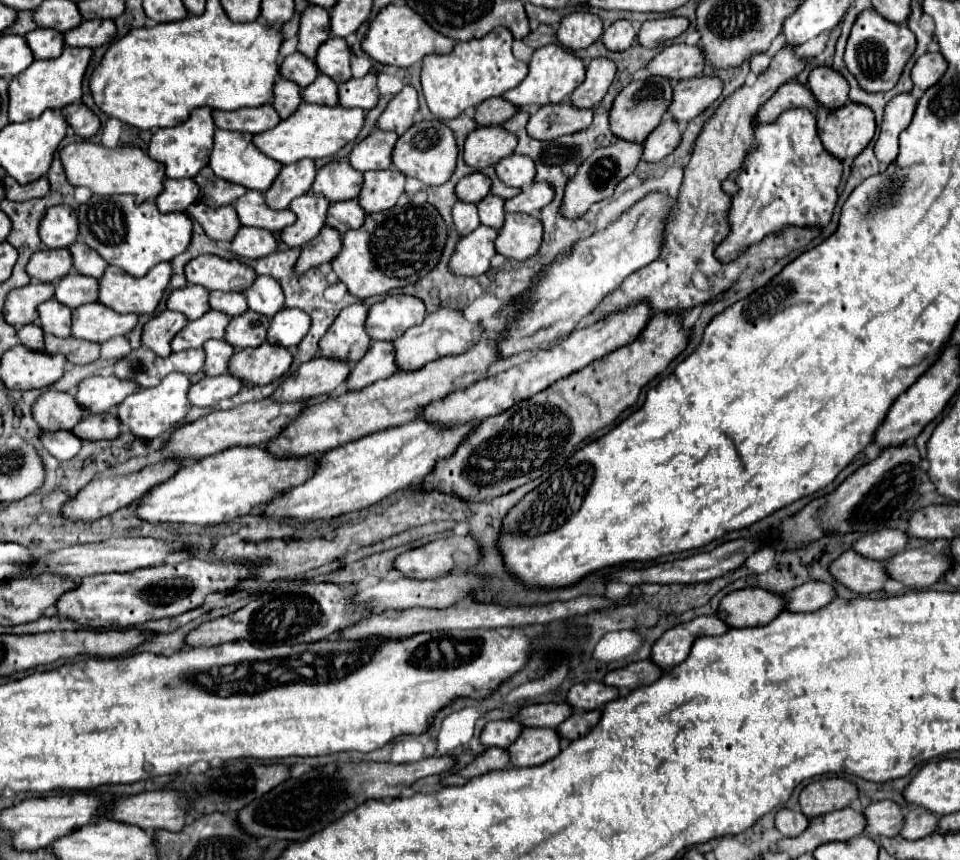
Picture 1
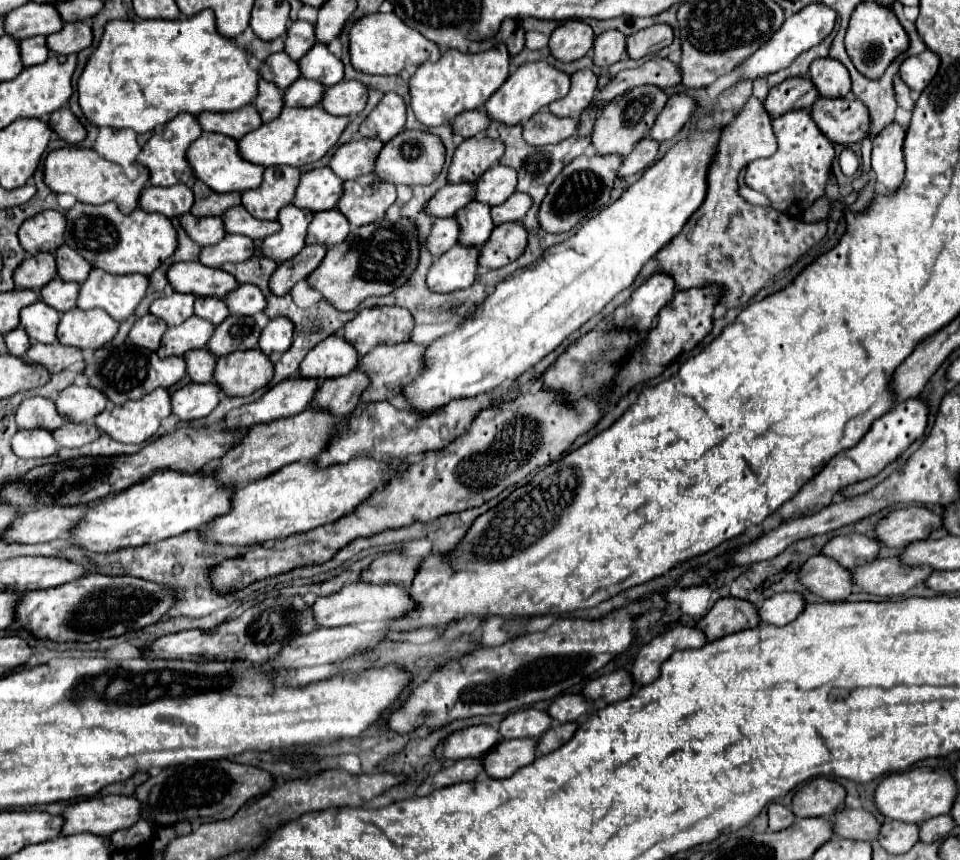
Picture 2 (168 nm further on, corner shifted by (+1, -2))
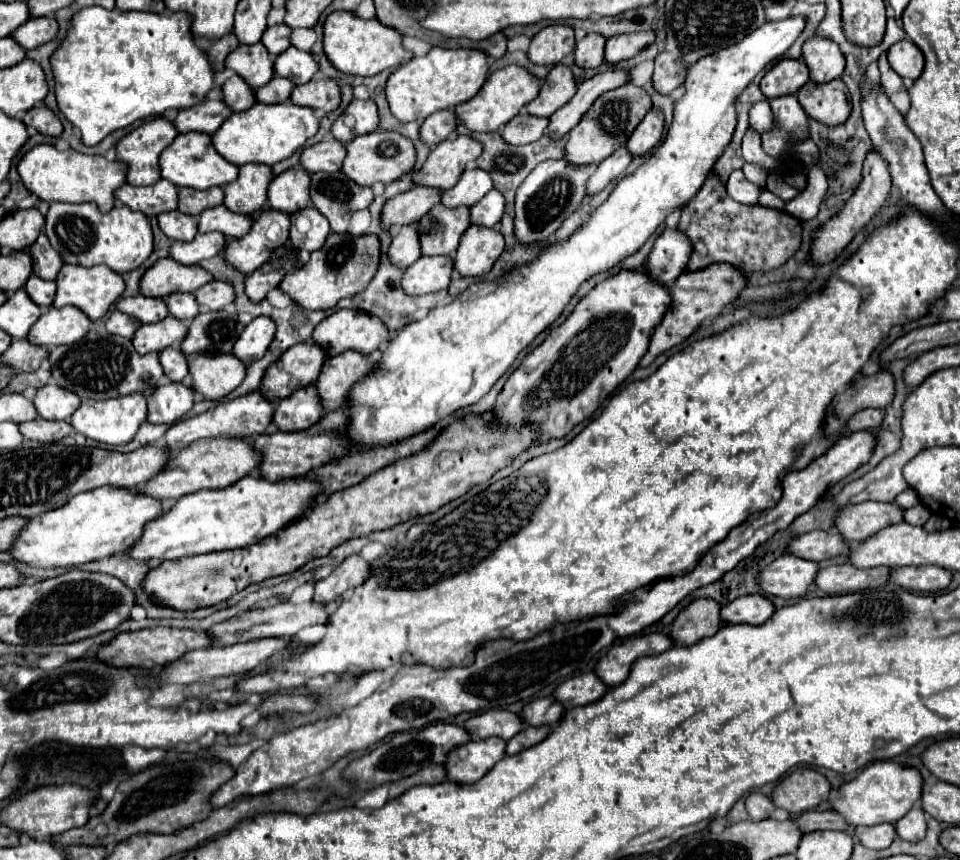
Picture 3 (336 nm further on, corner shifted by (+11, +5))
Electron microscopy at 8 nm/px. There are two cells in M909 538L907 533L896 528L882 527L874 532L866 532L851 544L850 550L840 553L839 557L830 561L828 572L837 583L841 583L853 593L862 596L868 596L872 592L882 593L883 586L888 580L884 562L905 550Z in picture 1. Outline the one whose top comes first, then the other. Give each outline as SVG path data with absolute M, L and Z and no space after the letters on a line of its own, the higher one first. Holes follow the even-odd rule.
M882 527L864 533L851 544L850 550L858 553L858 556L885 562L905 550L909 538L907 533L899 529Z
M852 550L840 553L839 557L830 561L828 572L837 583L862 596L868 596L872 592L882 593L888 580L884 562L858 556Z

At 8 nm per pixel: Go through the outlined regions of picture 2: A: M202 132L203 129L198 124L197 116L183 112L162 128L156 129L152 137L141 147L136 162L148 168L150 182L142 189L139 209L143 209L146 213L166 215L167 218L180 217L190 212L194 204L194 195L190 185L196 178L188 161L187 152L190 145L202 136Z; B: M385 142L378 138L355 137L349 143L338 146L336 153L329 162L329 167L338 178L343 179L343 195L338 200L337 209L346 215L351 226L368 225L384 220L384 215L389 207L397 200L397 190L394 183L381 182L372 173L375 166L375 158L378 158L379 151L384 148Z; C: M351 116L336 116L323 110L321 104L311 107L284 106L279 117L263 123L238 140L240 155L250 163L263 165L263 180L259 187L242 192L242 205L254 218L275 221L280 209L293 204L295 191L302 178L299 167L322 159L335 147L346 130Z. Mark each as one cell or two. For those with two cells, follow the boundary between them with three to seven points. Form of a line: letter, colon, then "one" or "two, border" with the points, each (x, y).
A: two, border (149, 184), (169, 186), (181, 182), (189, 185)
B: two, border (371, 173), (367, 172), (344, 182)
C: two, border (265, 168), (271, 165), (294, 165), (298, 168)

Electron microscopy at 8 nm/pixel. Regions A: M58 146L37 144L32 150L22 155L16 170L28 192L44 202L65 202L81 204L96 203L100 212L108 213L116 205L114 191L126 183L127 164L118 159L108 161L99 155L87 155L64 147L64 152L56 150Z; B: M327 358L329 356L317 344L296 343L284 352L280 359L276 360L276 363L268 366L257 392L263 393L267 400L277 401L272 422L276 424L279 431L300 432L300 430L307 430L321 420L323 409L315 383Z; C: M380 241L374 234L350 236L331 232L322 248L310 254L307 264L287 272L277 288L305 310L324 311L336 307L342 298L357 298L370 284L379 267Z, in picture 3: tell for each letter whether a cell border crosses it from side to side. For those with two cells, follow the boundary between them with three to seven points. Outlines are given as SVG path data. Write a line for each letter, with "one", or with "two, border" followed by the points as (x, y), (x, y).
A: one
B: two, border (314, 383), (306, 384), (277, 401)
C: one

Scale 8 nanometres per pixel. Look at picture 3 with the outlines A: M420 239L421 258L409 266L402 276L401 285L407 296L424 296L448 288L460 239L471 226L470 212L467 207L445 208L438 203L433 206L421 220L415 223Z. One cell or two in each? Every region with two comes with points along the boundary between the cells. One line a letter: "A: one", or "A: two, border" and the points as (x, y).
A: two, border (421, 255), (441, 254), (452, 257)

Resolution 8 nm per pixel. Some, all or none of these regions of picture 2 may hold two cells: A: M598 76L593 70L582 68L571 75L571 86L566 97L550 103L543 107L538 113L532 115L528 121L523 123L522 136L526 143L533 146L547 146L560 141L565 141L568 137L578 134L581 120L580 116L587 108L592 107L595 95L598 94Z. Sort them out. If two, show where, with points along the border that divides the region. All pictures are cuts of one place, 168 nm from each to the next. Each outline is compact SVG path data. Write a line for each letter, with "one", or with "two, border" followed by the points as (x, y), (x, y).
A: two, border (549, 106), (548, 109), (553, 114), (562, 117), (572, 116), (579, 118)

